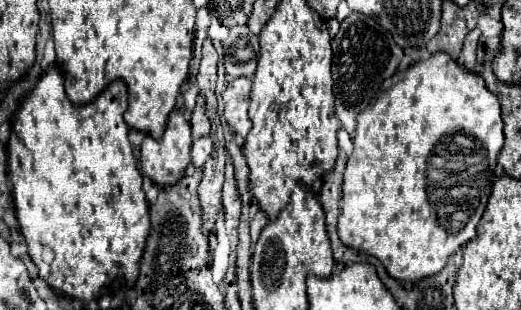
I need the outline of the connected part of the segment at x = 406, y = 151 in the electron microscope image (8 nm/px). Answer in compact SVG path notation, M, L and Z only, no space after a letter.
M435 52L427 60L421 60L417 64L411 64L407 70L397 72L394 76L386 80L388 89L383 90L383 94L377 98L375 104L359 112L357 116L357 132L353 138L353 154L347 158L345 172L343 172L343 188L341 188L341 202L343 210L339 216L339 238L343 244L349 248L367 252L371 256L377 256L387 272L395 280L421 280L427 276L437 274L445 264L447 258L465 242L469 242L477 234L477 224L483 216L483 210L487 206L487 198L491 194L493 182L495 182L495 166L497 166L497 154L499 148L503 146L503 120L501 120L501 108L499 100L495 94L491 94L483 82L483 78L463 66L459 66L449 54L445 52Z

